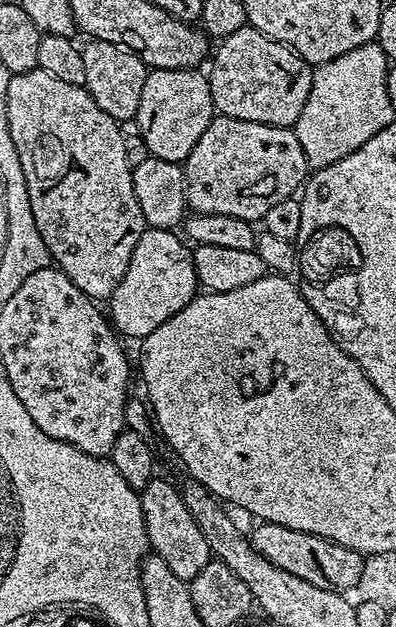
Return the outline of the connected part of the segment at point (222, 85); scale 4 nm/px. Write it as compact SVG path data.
M249 26L236 30L236 34L225 37L222 44L213 53L214 65L208 68L208 79L212 90L212 102L215 113L228 118L240 118L244 122L260 122L281 128L293 128L300 118L300 110L304 110L304 102L308 102L308 94L312 90L314 68L299 52L273 40L260 30Z

